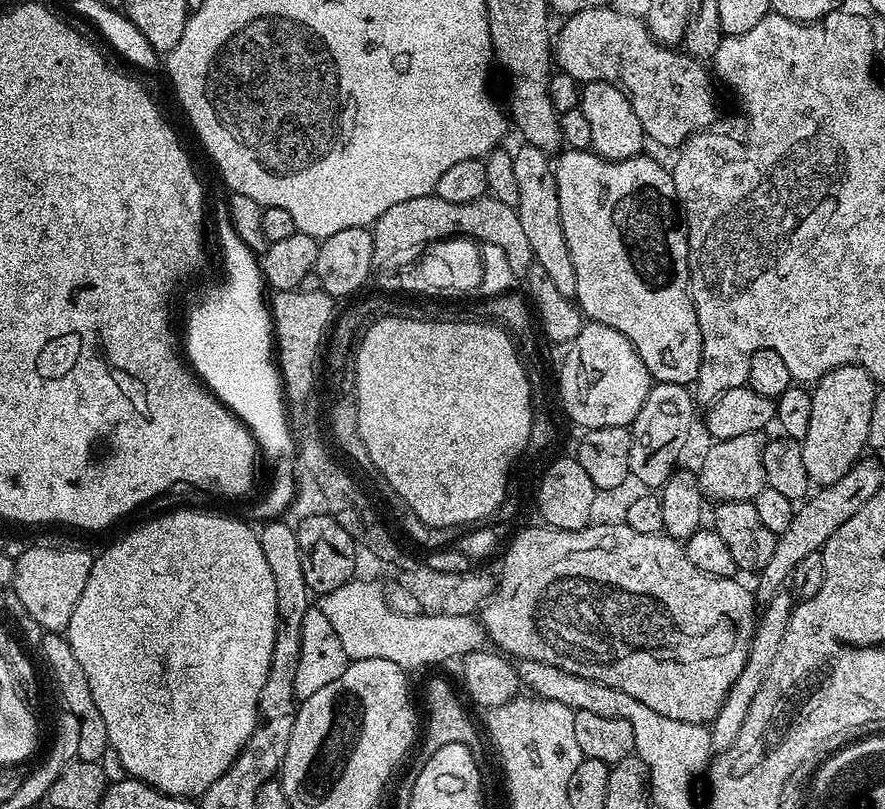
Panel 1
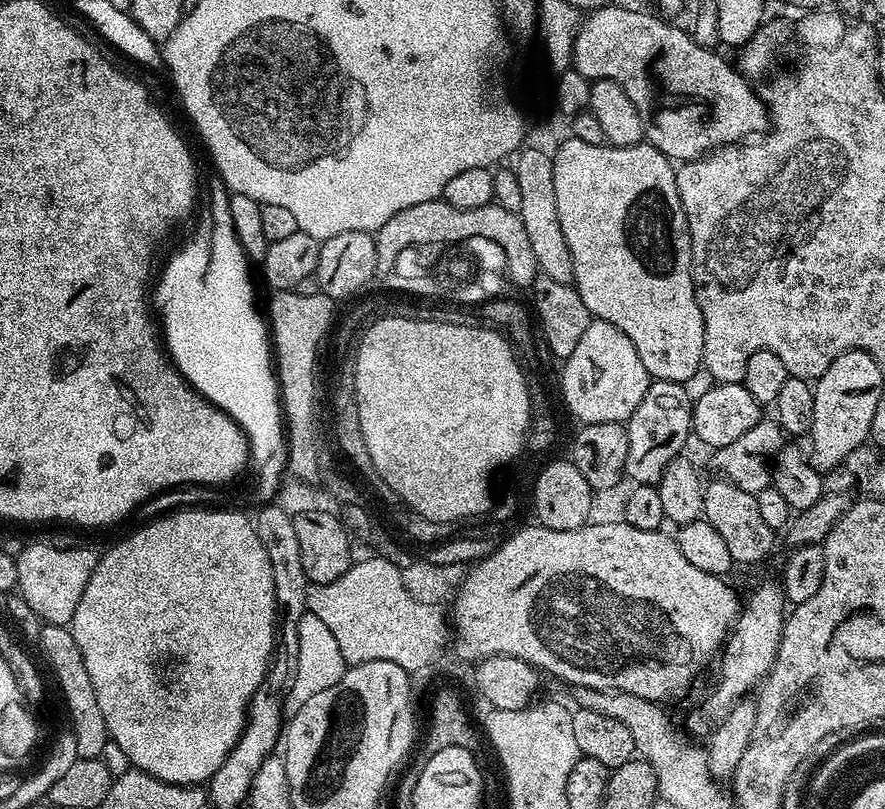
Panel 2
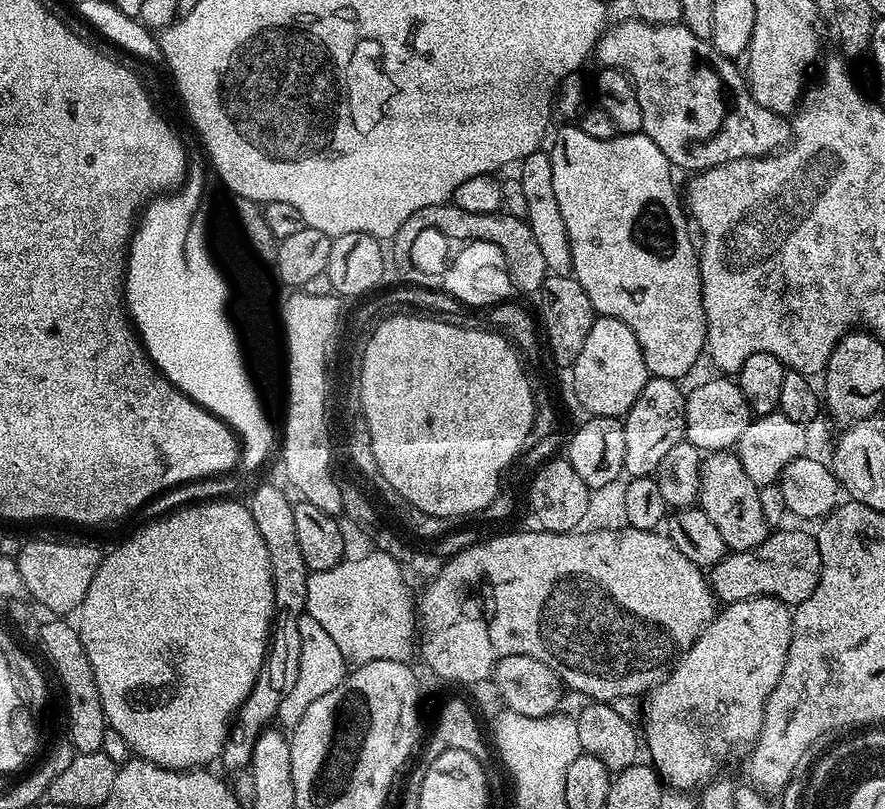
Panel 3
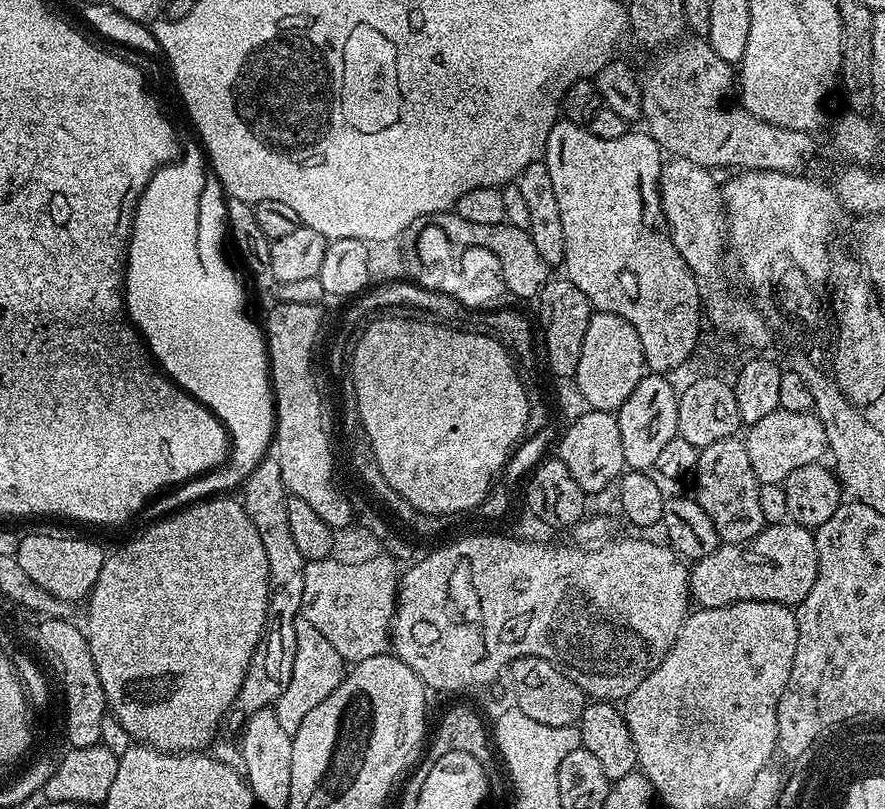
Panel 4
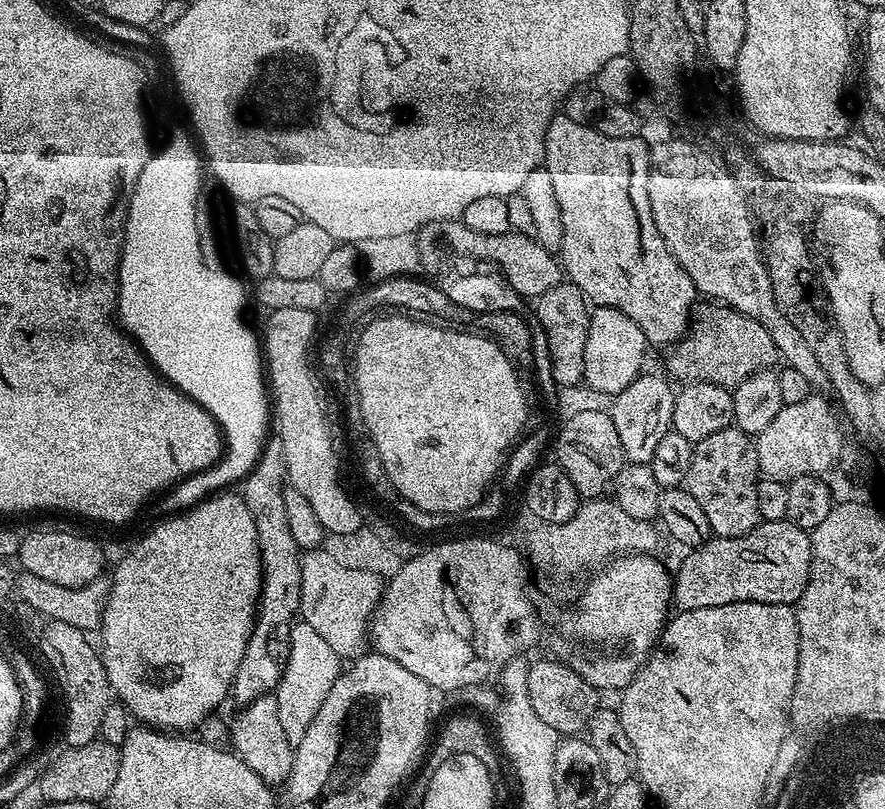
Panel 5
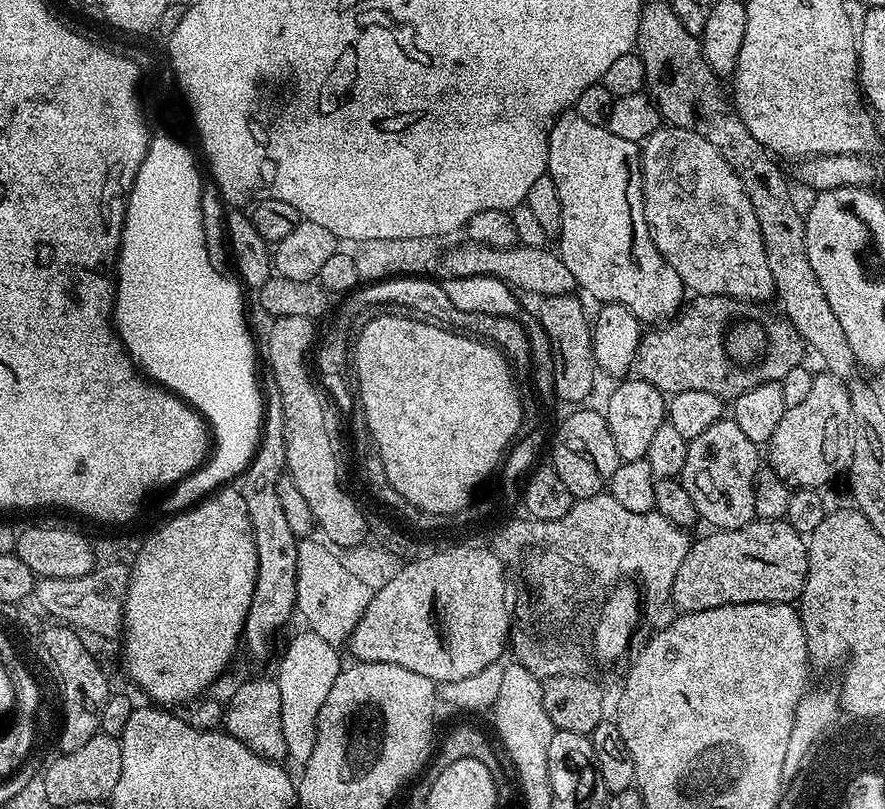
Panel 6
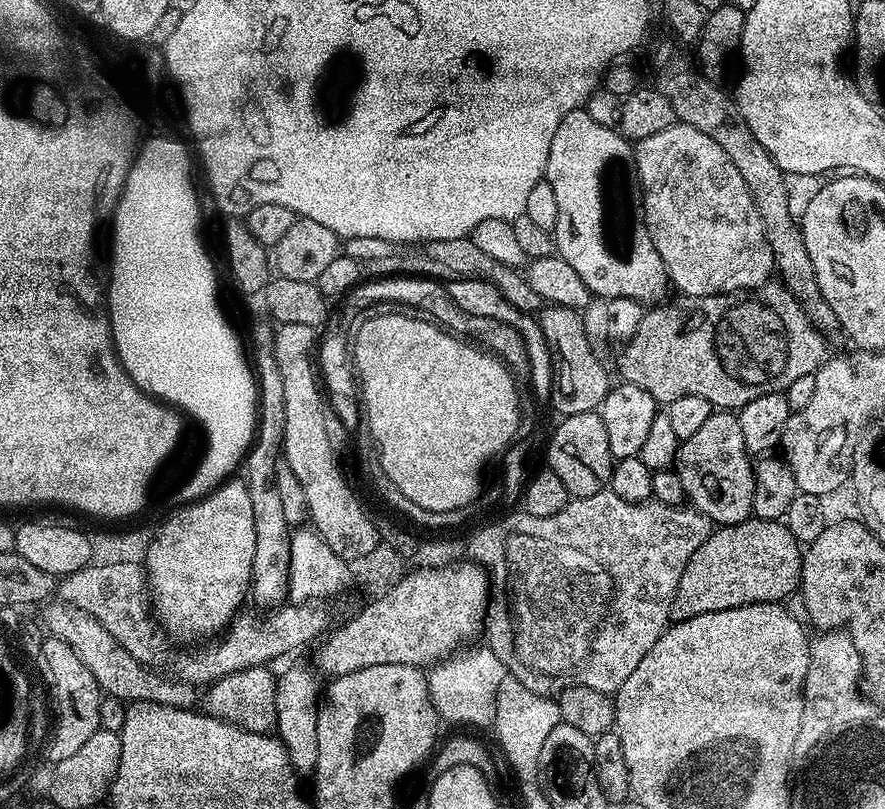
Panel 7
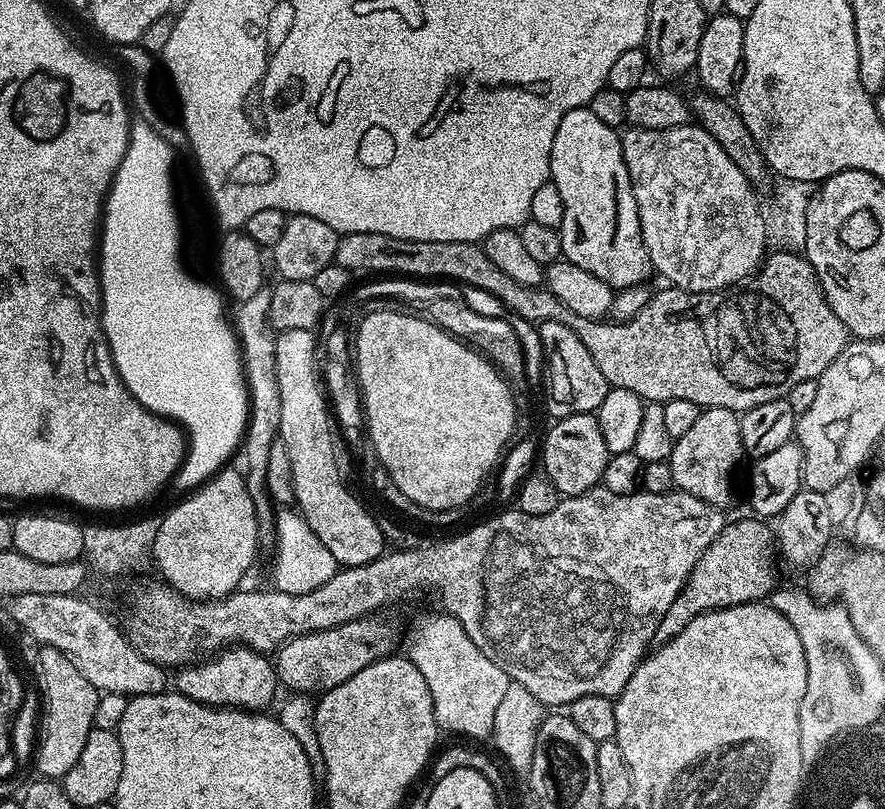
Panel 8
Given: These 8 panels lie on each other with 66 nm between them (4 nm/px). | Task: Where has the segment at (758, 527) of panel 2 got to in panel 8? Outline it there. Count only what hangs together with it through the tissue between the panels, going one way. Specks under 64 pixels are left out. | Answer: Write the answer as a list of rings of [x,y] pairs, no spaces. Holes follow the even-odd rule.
[[[705,408],[694,426],[674,440],[670,463],[674,470],[674,485],[681,492],[702,498],[707,504],[725,506],[732,500],[736,471],[746,453],[742,446],[740,416],[725,408]]]

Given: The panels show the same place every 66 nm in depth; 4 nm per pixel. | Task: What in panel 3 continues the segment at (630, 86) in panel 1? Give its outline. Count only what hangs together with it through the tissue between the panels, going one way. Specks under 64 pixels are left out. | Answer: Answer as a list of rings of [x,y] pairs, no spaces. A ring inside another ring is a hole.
[[[636,18],[640,20],[624,20],[621,24],[613,23],[611,26],[605,27],[605,30],[599,36],[594,47],[594,60],[596,58],[600,66],[604,68],[614,68],[617,72],[623,72],[625,76],[634,85],[634,91],[638,98],[638,106],[642,110],[642,122],[644,123],[643,132],[649,136],[654,142],[654,146],[658,146],[658,150],[662,150],[662,154],[666,154],[669,164],[677,169],[689,168],[689,173],[699,174],[705,168],[713,168],[719,164],[725,164],[731,160],[747,160],[750,156],[771,156],[779,153],[791,141],[792,125],[781,113],[771,112],[768,108],[758,103],[751,92],[748,91],[746,76],[743,71],[740,72],[735,68],[733,61],[727,56],[723,56],[719,50],[713,48],[711,43],[702,38],[698,38],[689,28],[685,28],[680,22],[675,24],[647,24],[647,19]]]

